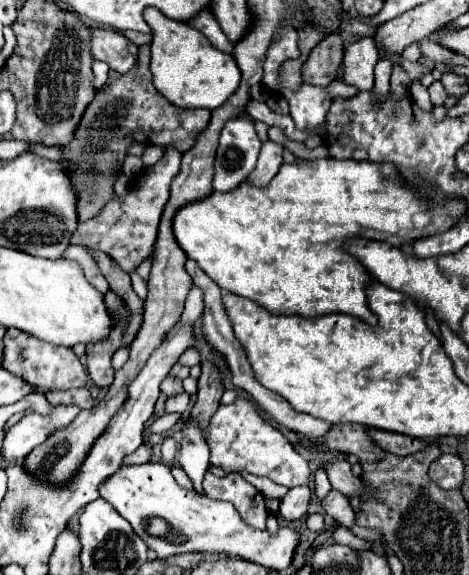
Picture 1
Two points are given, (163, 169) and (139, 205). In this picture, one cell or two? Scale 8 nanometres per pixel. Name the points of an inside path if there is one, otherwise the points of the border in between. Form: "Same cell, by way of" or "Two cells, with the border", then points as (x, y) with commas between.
Same cell, by way of (155, 190)

